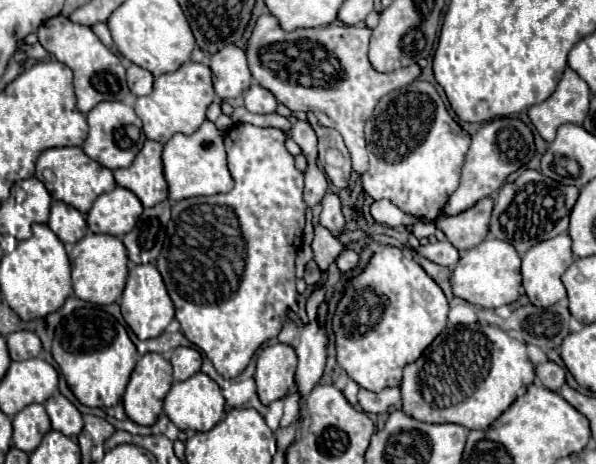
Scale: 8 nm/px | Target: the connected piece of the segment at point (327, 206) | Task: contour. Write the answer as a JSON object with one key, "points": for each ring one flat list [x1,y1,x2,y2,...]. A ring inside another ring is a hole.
{"points":[[326,193,322,199,322,213,320,213,320,223,330,229,334,235,340,235,344,227,344,215,342,215,342,205,340,197,336,193]]}

